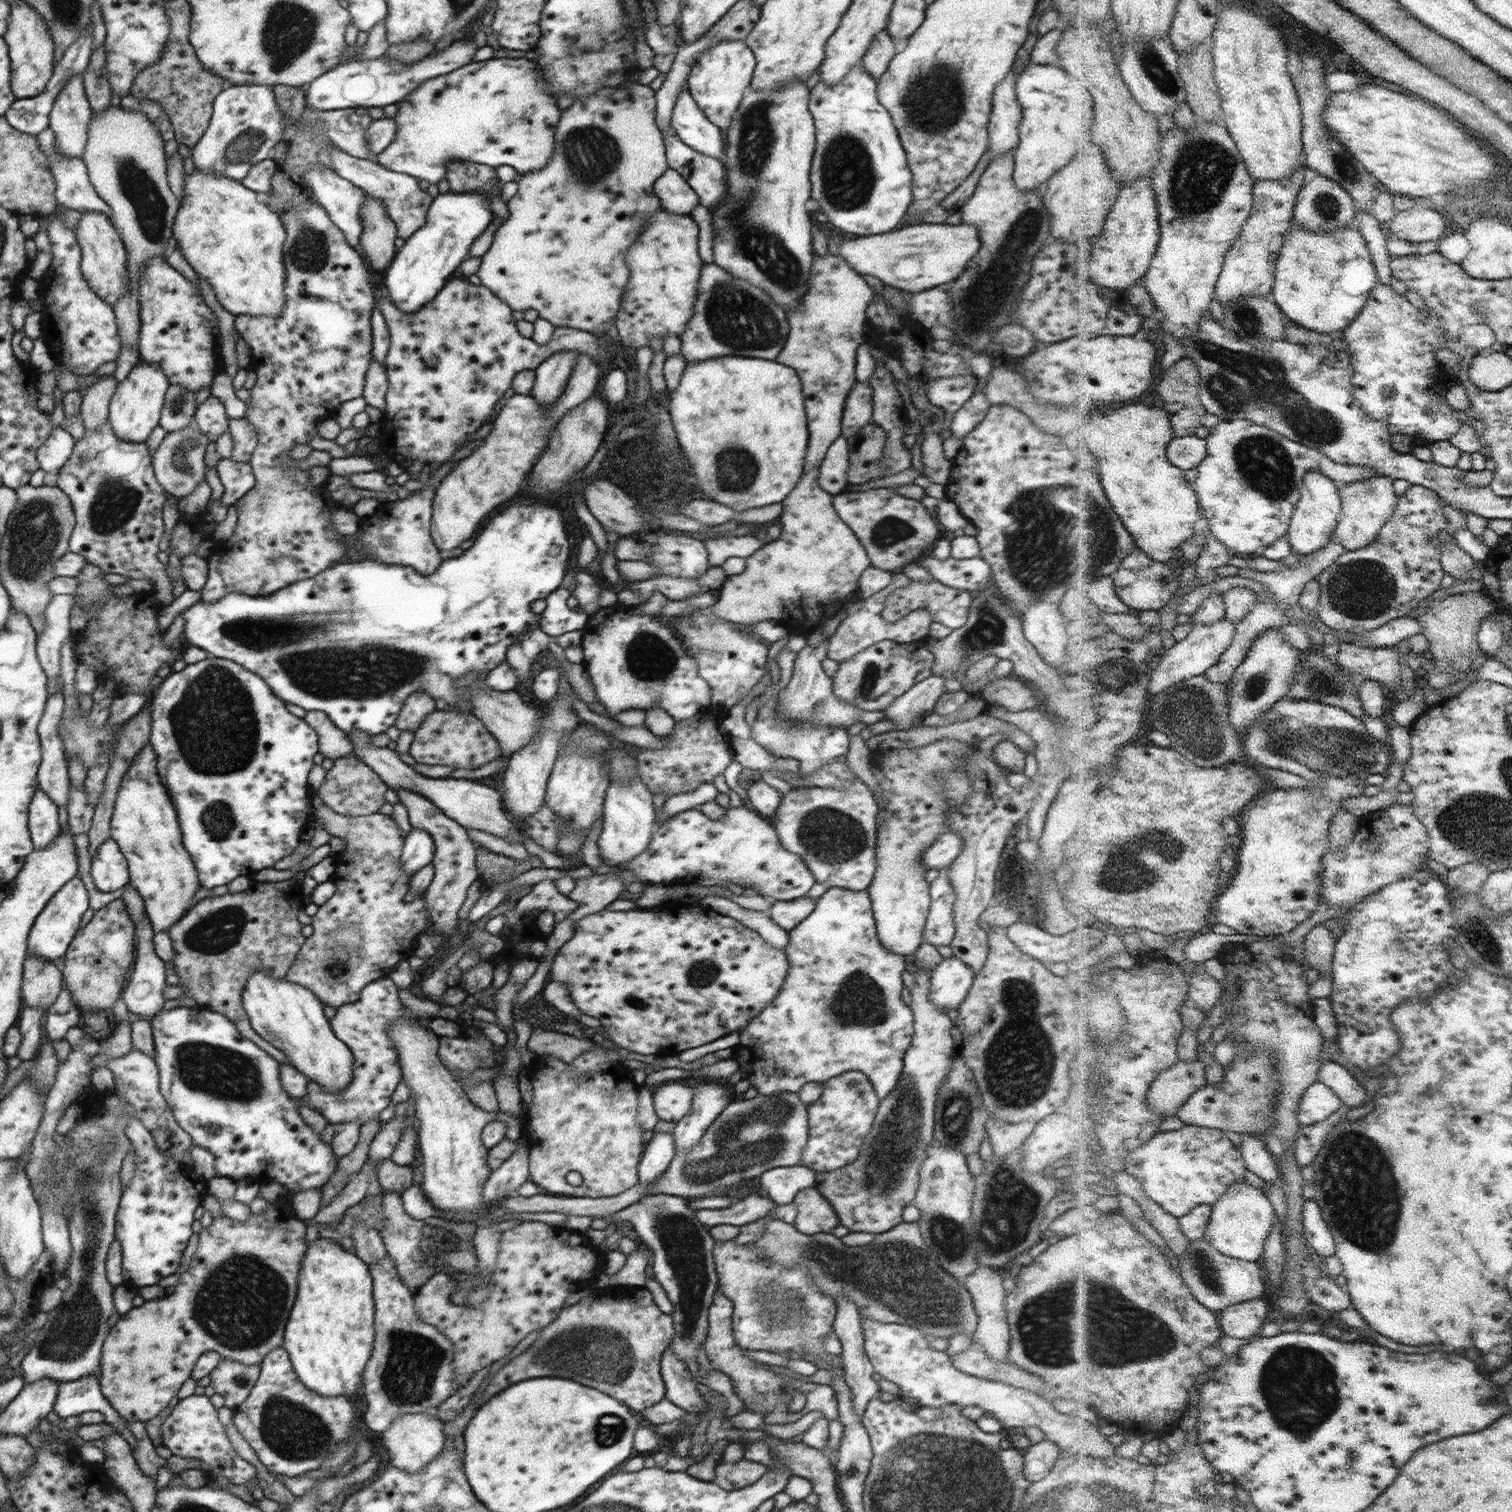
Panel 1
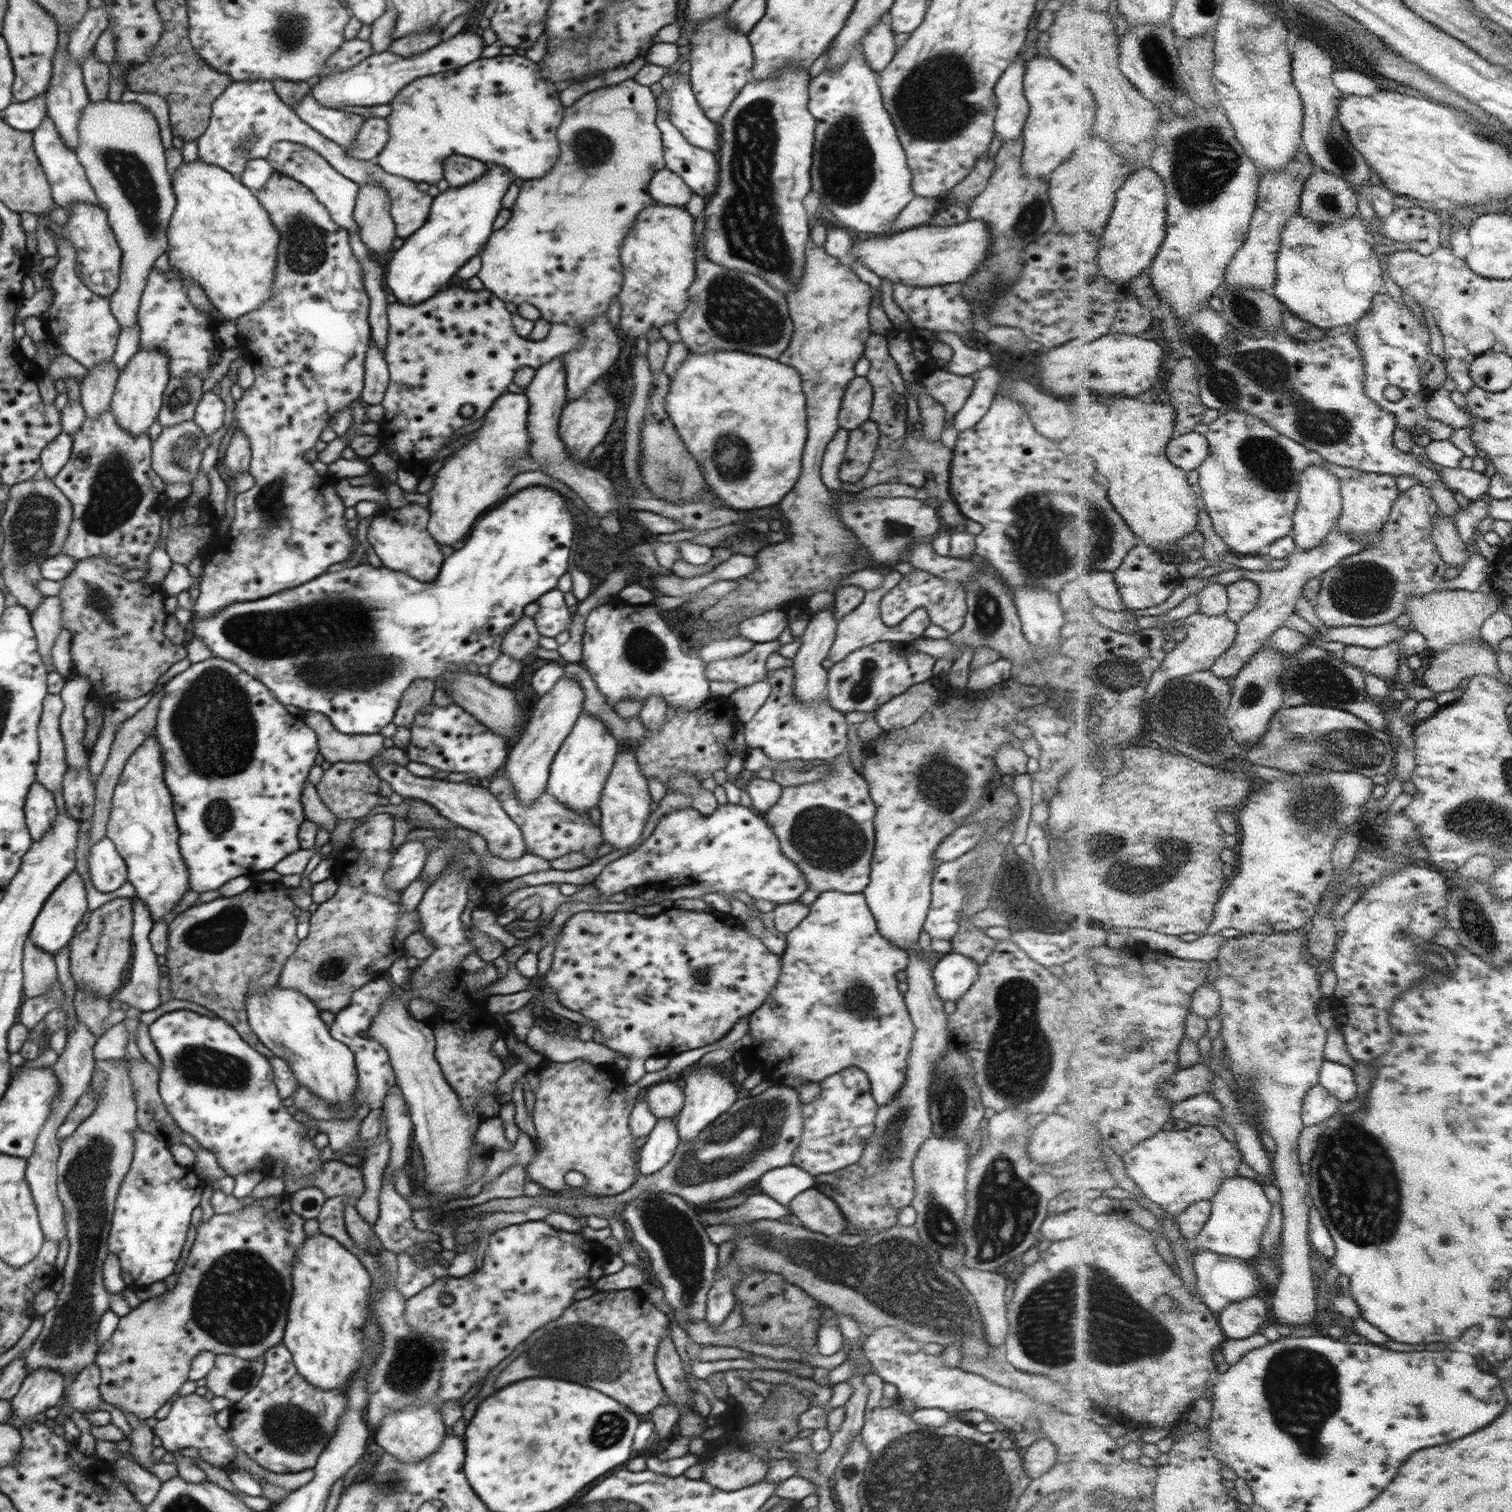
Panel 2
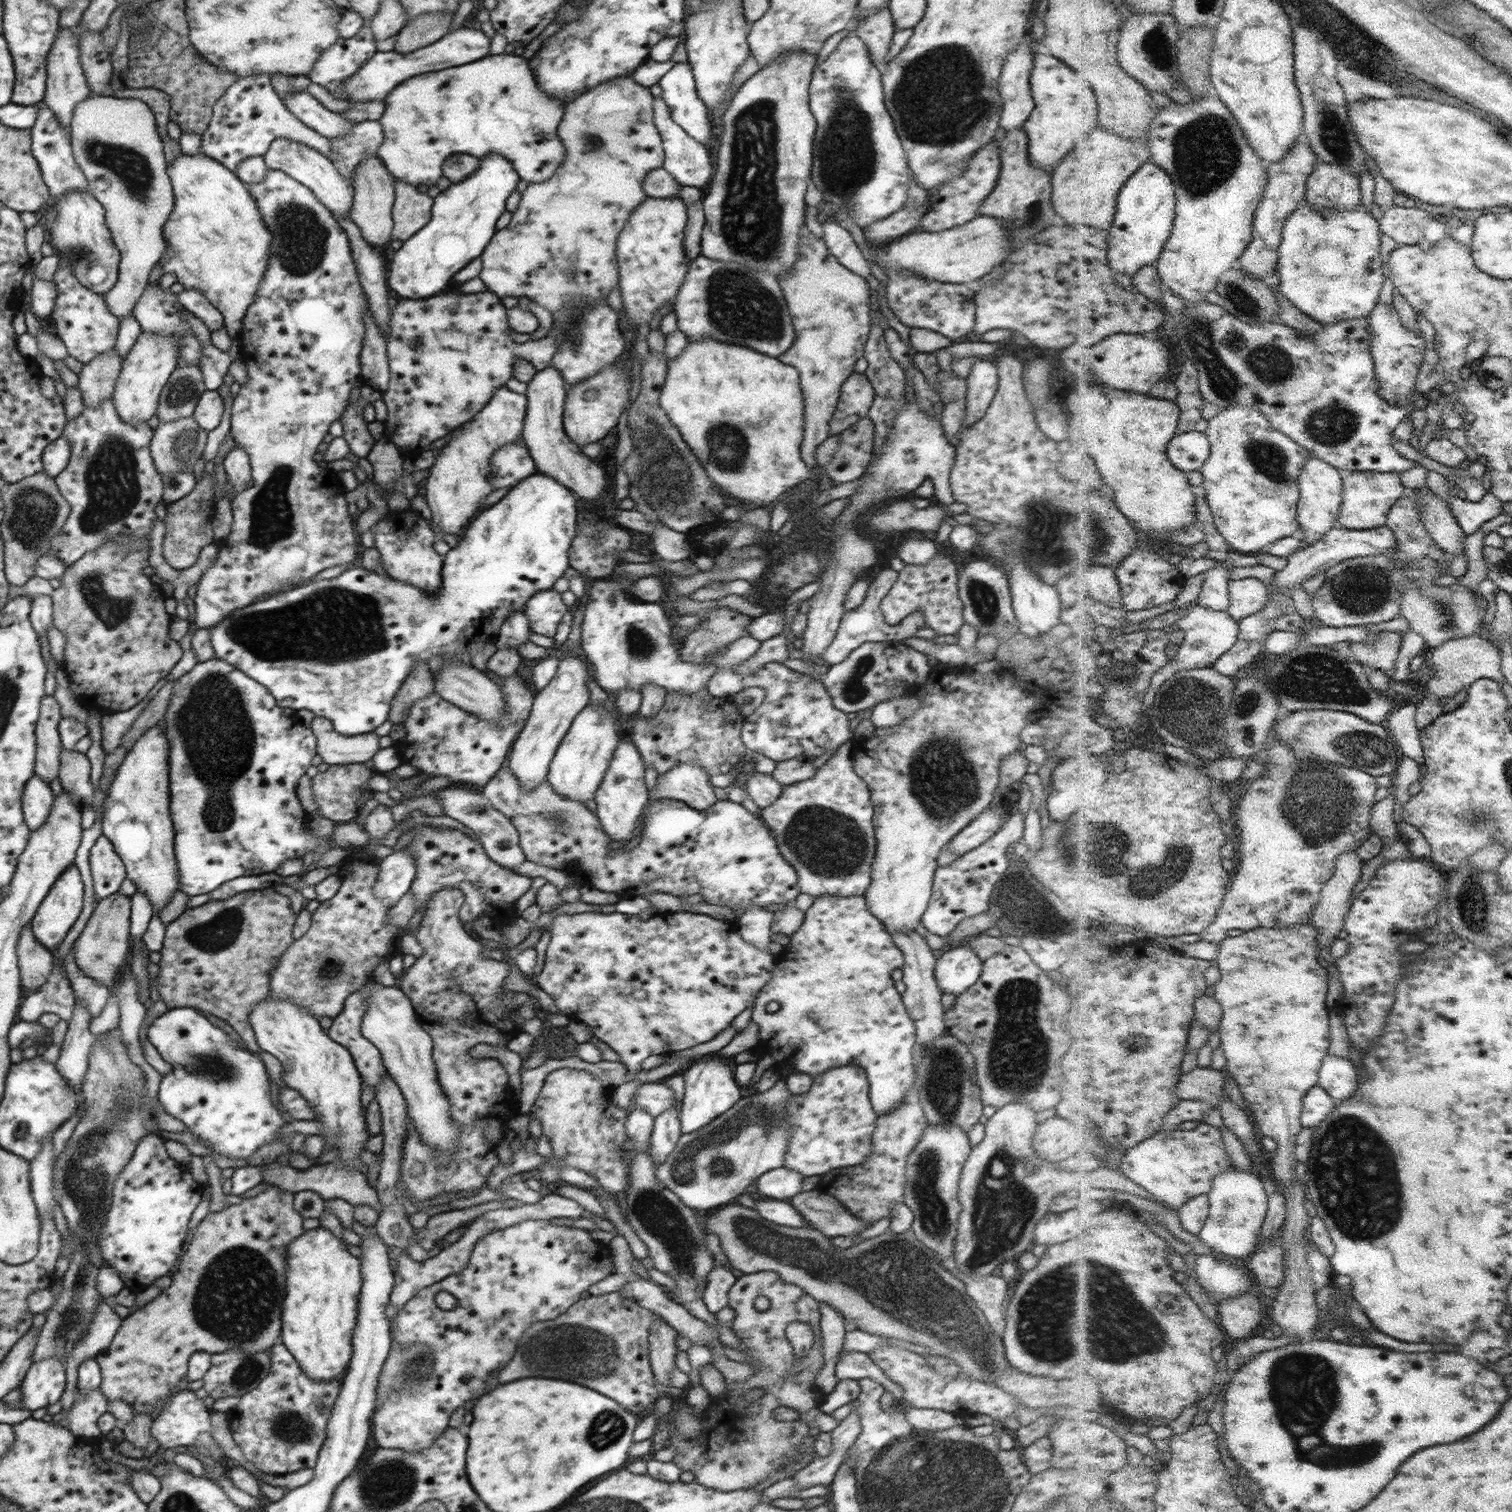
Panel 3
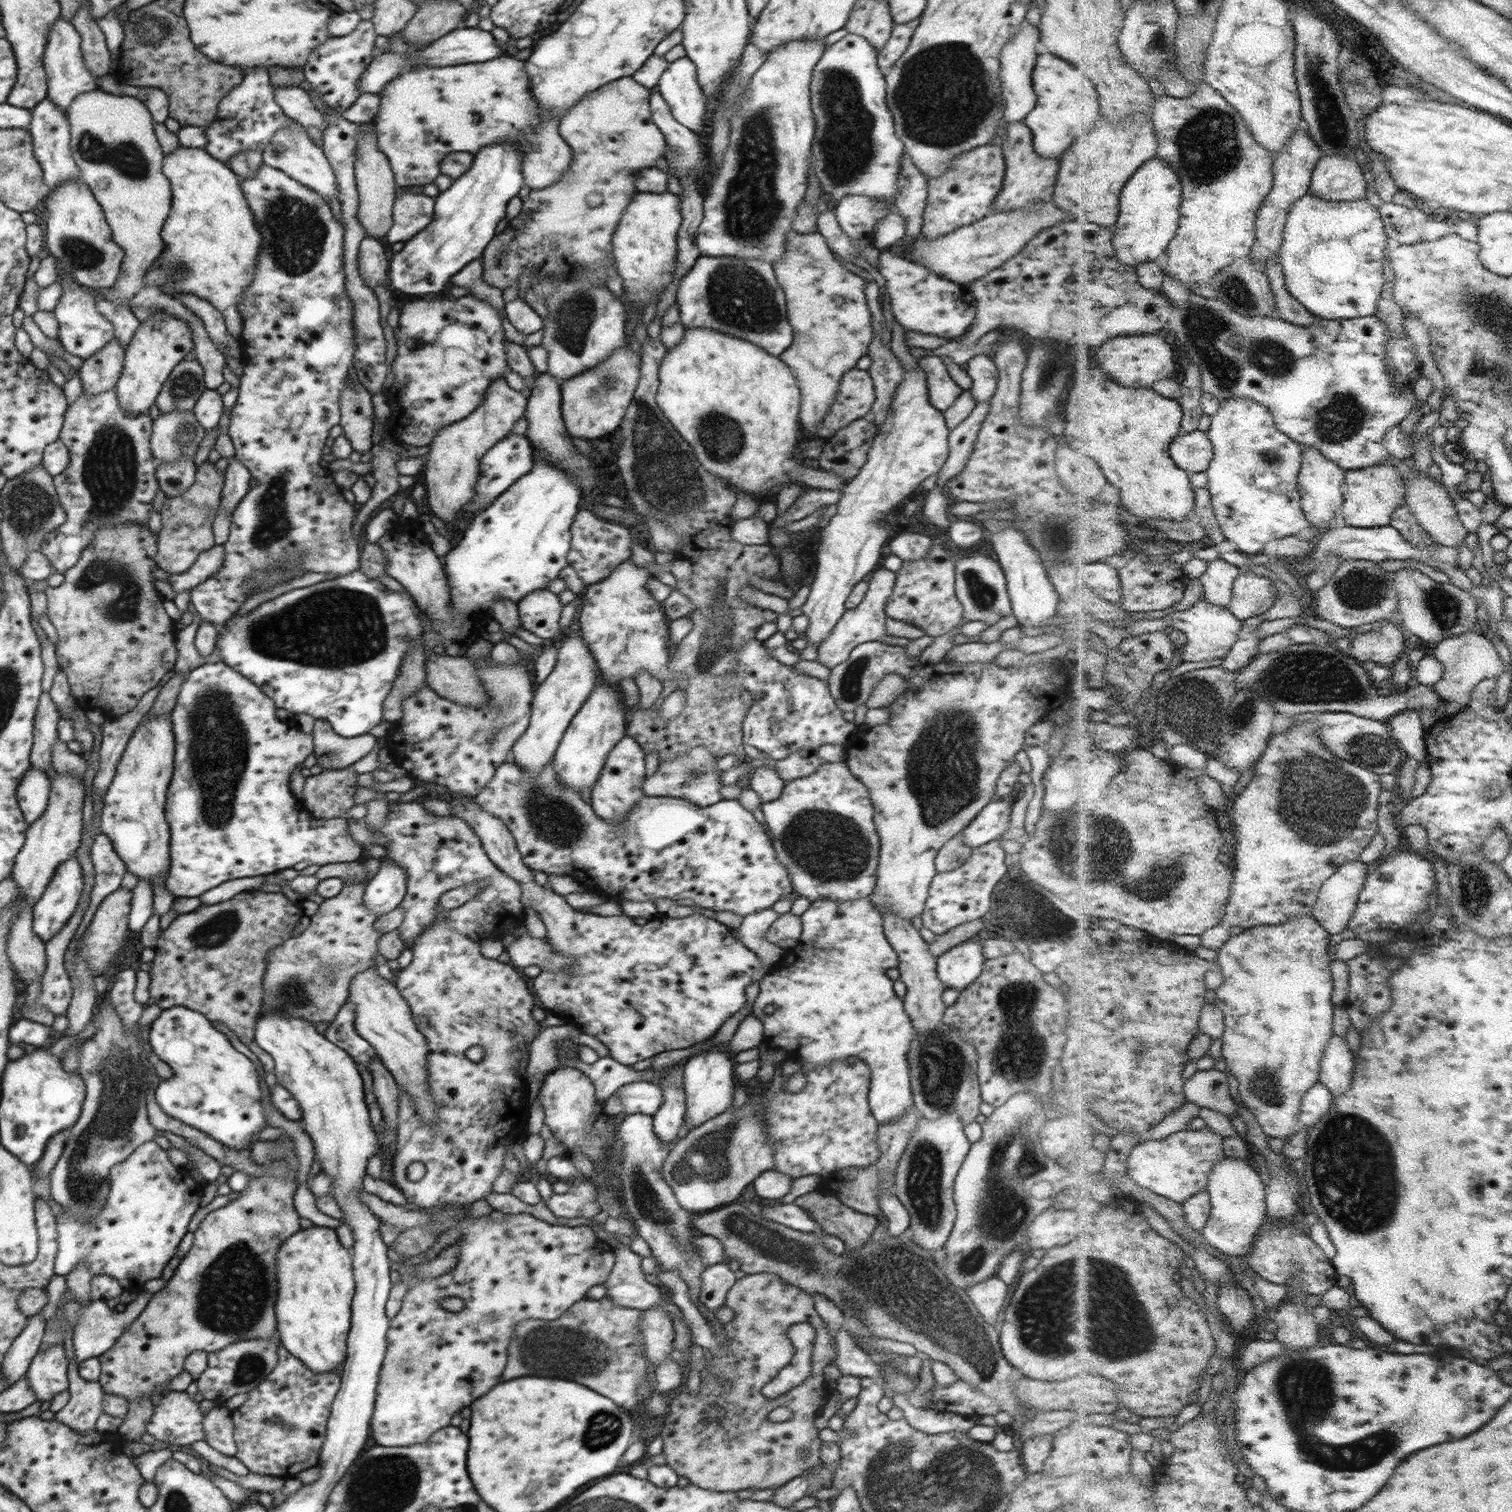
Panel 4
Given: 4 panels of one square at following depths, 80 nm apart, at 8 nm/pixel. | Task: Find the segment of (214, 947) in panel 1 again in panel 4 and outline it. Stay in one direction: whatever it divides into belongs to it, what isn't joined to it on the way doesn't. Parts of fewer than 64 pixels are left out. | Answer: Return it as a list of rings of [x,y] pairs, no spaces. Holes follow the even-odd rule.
[[[250,890],[233,896],[226,902],[200,905],[192,912],[182,913],[157,938],[155,959],[151,961],[150,1002],[163,1010],[181,1006],[203,1014],[209,1021],[228,1026],[245,1044],[255,1038],[255,1028],[262,1011],[263,976],[267,952],[292,937],[294,926],[305,916],[301,904],[290,901],[284,893]]]

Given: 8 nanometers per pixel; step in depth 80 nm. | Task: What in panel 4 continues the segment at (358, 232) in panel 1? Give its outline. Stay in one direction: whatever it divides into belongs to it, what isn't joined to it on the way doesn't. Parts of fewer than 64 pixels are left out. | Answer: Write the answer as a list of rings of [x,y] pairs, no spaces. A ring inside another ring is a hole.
[[[290,119],[290,123],[286,128],[278,130],[272,140],[268,142],[265,151],[263,152],[262,163],[272,168],[278,168],[293,180],[304,184],[304,186],[315,190],[319,195],[324,197],[324,200],[331,198],[339,199],[339,188],[336,183],[336,176],[334,170],[326,155],[323,153],[323,148],[314,144],[309,136],[306,134],[306,128],[302,127],[300,123]]]

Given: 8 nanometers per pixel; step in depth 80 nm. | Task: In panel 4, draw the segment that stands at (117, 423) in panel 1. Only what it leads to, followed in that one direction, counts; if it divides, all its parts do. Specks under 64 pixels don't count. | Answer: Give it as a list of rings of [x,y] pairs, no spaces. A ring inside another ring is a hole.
[[[160,313],[149,322],[141,322],[125,348],[123,371],[115,387],[121,410],[129,415],[148,413],[172,369],[182,359],[190,356],[194,347],[193,330],[189,322],[176,315]]]

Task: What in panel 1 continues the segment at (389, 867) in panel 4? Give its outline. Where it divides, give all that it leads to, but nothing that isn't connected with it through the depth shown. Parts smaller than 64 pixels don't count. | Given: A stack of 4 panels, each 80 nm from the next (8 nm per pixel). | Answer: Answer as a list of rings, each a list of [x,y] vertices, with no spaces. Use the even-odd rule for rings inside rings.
[[[423,828],[413,829],[406,835],[400,856],[400,868],[405,874],[414,875],[432,863],[435,856],[434,839]]]

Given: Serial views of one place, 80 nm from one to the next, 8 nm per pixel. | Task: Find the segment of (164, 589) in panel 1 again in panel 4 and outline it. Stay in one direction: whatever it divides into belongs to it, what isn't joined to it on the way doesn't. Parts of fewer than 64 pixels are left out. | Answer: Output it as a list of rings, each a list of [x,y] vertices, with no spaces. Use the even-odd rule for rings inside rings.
[[[115,389],[95,395],[83,390],[76,402],[67,407],[59,440],[69,450],[69,463],[60,474],[53,476],[53,485],[66,513],[66,520],[45,536],[39,550],[56,573],[64,574],[78,562],[81,552],[91,545],[99,528],[122,523],[147,524],[152,500],[160,489],[155,477],[157,462],[151,451],[152,425],[149,413],[129,415],[122,411]]]

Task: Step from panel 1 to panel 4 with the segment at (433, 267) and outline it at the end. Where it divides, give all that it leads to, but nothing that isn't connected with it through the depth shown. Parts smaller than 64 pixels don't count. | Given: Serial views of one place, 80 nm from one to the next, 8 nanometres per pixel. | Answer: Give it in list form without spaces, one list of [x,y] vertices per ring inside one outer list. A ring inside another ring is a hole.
[[[490,144],[482,148],[473,158],[470,169],[456,179],[448,189],[435,197],[435,216],[432,222],[404,244],[404,249],[396,253],[389,262],[388,284],[392,290],[404,294],[434,294],[440,293],[451,281],[452,276],[460,272],[467,263],[483,256],[484,250],[496,236],[498,222],[506,216],[506,206],[511,198],[520,192],[525,185],[522,174],[523,153],[516,150],[512,144]]]

